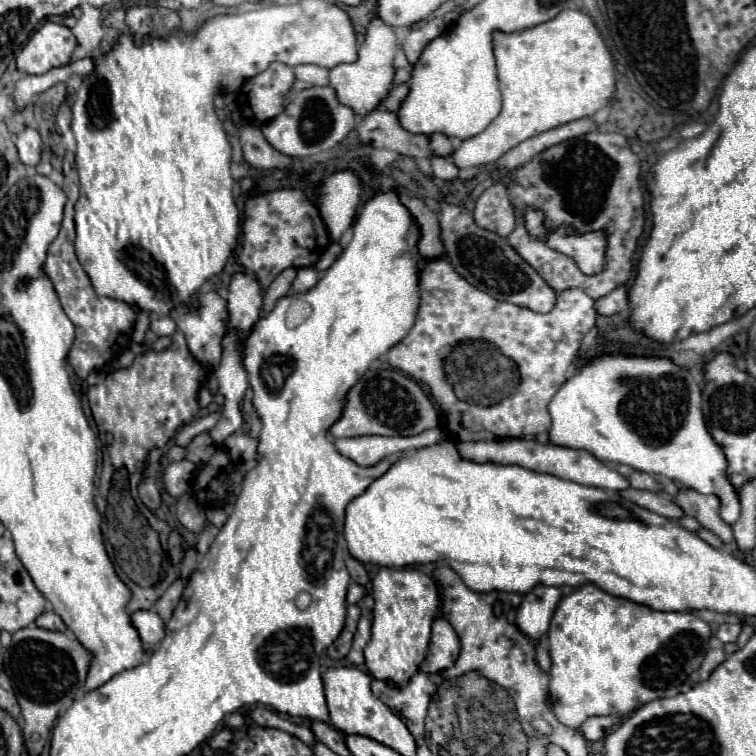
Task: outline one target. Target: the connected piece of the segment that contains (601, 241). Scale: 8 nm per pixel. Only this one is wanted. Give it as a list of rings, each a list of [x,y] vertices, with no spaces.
[[[554,230],[546,238],[546,246],[574,258],[582,274],[598,274],[606,266],[606,238],[602,234],[570,234],[570,230]]]

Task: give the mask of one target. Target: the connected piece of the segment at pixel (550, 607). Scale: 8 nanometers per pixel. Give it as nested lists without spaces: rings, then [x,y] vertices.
[[[534,586],[518,606],[516,626],[530,640],[540,640],[548,632],[554,608],[562,598],[562,590],[556,586]]]

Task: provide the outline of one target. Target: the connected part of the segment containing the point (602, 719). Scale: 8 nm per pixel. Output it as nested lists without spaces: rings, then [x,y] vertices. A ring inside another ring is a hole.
[[[592,716],[588,718],[582,726],[580,732],[588,738],[588,740],[600,740],[604,738],[614,726],[618,724],[618,716]]]

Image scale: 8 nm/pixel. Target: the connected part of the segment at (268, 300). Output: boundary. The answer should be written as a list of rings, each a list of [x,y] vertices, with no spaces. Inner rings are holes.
[[[284,270],[266,290],[264,294],[264,310],[270,312],[276,304],[276,300],[280,300],[282,296],[288,296],[290,294],[290,286],[292,286],[292,280],[296,276],[296,270]]]

